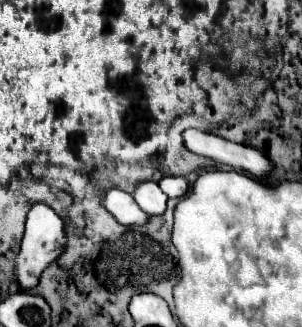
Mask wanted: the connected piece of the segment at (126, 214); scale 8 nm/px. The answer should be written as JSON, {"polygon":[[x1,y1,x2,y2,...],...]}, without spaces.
{"polygon":[[111,188,105,194,105,208,125,226,143,226,149,220,149,214,145,214,131,194]]}

